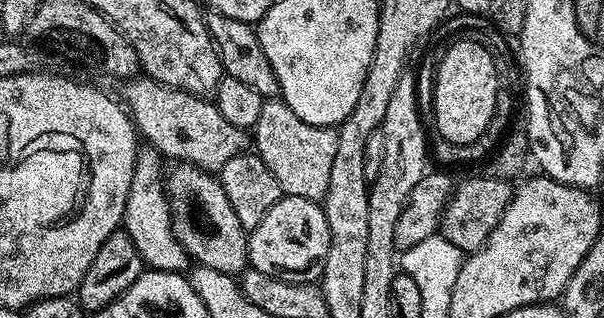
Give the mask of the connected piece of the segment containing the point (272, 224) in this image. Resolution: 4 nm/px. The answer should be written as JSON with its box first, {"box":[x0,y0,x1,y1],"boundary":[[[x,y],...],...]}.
{"box":[248,196,330,284],"boundary":[[[283,196],[276,206],[272,206],[272,210],[268,210],[268,214],[264,214],[260,226],[249,229],[248,243],[250,268],[284,282],[309,284],[317,281],[328,258],[330,245],[330,231],[323,205],[308,198]]]}

